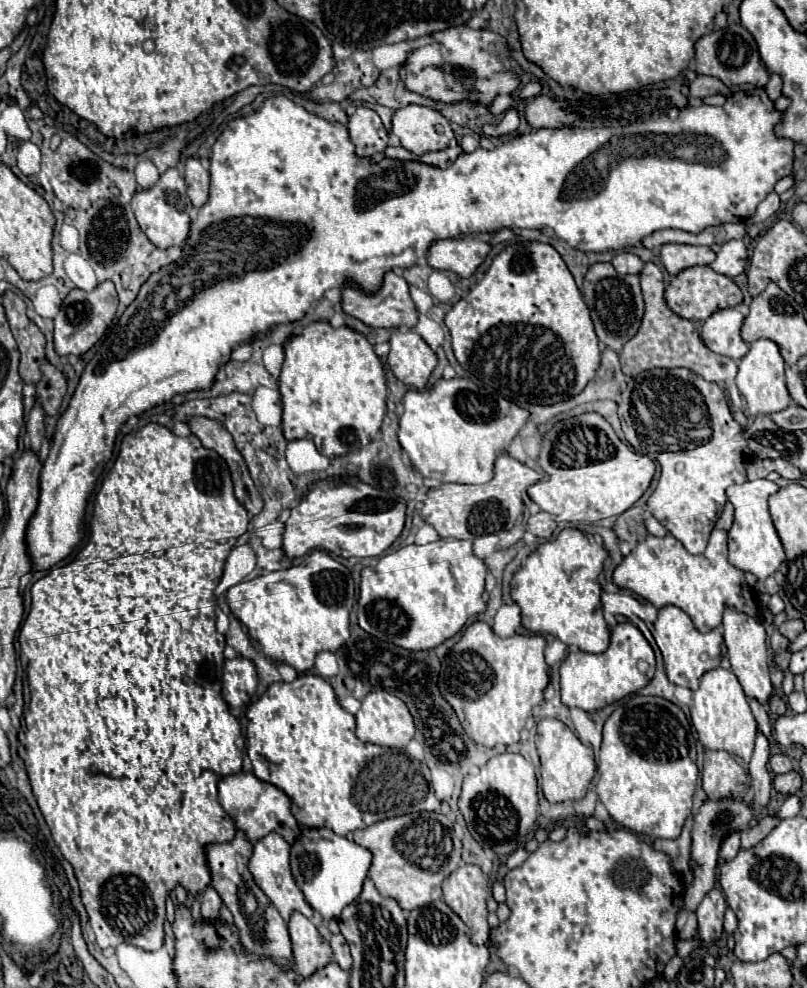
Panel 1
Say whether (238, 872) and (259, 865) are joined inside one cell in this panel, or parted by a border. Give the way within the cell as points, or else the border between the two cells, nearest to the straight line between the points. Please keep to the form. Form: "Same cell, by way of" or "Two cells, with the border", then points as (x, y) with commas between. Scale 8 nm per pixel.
Two cells, with the border (253, 846), (253, 855), (248, 865), (249, 870), (252, 872), (260, 889), (272, 901), (281, 916)

